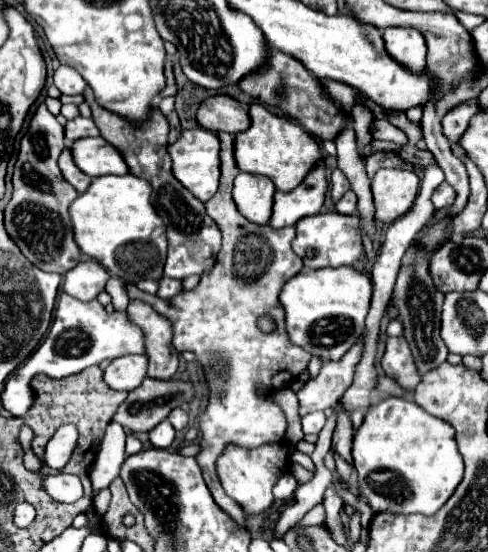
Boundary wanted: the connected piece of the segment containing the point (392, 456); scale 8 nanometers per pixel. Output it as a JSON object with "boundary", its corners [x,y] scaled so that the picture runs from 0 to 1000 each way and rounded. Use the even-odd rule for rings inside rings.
{"boundary":[[[791,719],[754,741],[746,766],[725,788],[721,842],[734,857],[734,893],[742,904],[750,904],[766,929],[791,926],[889,933],[922,904],[951,857],[951,839],[934,806],[930,777],[914,763],[877,752],[865,737],[852,737],[844,726],[832,726],[824,719]]]}

